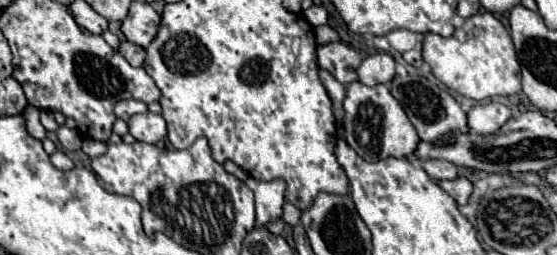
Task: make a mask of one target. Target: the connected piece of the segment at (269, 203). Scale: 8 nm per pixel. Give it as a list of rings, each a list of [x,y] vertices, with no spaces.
[[[252,178],[246,184],[256,196],[256,222],[260,226],[266,226],[268,222],[278,220],[282,216],[282,206],[284,206],[284,192],[286,192],[284,180],[260,182]]]

